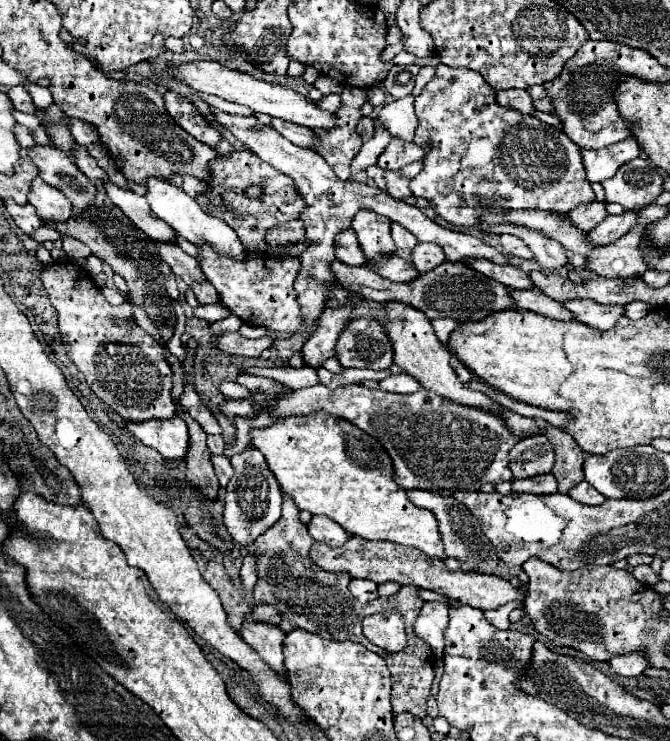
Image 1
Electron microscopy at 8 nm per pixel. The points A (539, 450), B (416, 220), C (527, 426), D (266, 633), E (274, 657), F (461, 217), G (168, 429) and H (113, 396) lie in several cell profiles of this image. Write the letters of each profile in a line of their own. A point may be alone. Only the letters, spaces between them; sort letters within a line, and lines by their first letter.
A
B
C
D E
F
G
H

